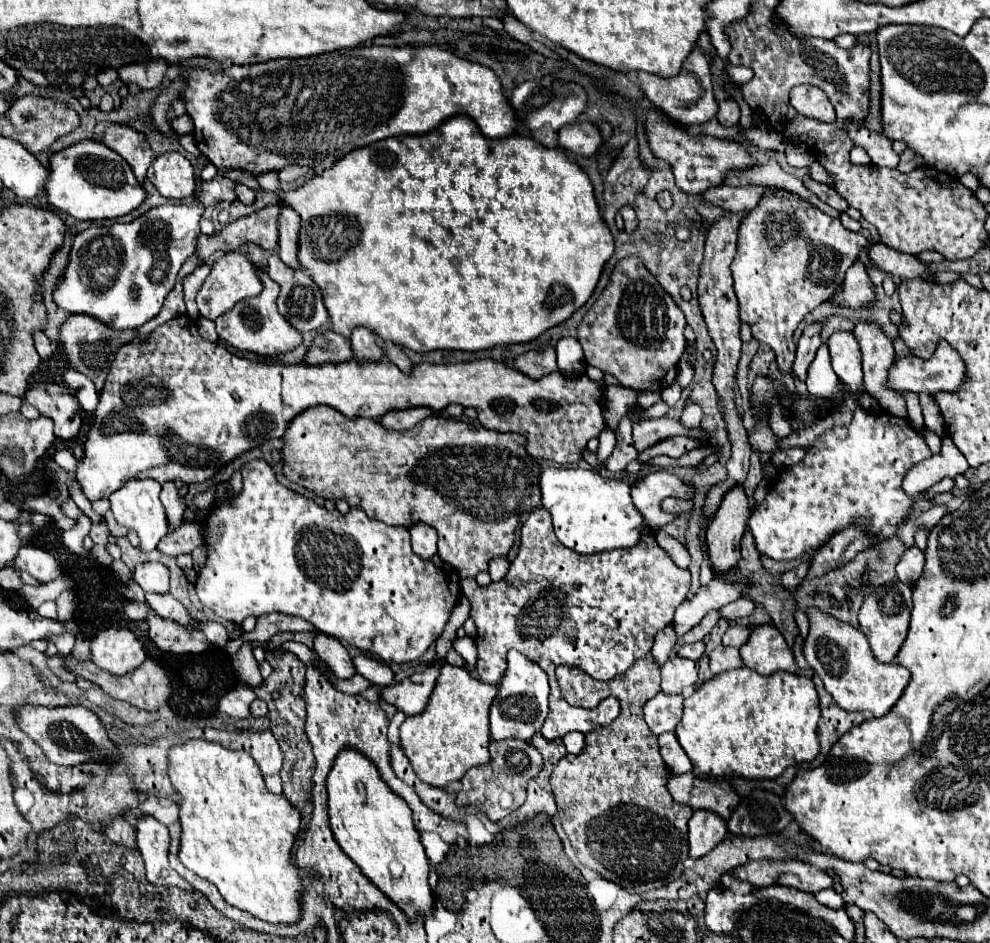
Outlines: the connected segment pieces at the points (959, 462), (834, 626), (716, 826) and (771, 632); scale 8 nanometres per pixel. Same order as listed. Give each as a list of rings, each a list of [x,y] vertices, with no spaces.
[[[944,438],[942,452],[912,466],[908,470],[908,474],[904,476],[902,488],[906,490],[908,496],[916,496],[918,492],[928,490],[930,486],[940,482],[942,478],[946,478],[946,476],[956,478],[958,474],[962,474],[966,470],[968,470],[966,458],[962,458],[962,454],[958,454],[958,448],[954,446],[954,442],[950,442],[950,438]]]
[[[808,614],[810,634],[806,638],[804,656],[808,664],[818,672],[826,690],[832,698],[850,712],[870,712],[874,718],[884,716],[904,694],[910,672],[900,664],[878,664],[866,636],[844,622],[834,622],[834,618],[822,618],[822,614]]]
[[[696,810],[688,822],[688,844],[690,858],[702,858],[714,846],[718,846],[726,836],[726,822],[718,814],[706,810]]]
[[[756,626],[752,628],[750,642],[740,648],[744,666],[762,674],[770,676],[778,670],[796,672],[794,656],[782,638],[782,634],[774,626]]]

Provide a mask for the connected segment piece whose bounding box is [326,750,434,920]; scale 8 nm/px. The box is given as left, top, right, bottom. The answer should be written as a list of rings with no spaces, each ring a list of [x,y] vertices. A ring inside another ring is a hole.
[[[342,750],[332,772],[328,774],[328,814],[334,840],[348,854],[348,858],[362,870],[362,874],[378,886],[410,920],[426,916],[434,908],[434,898],[428,884],[430,864],[420,844],[420,834],[412,822],[408,804],[392,794],[382,782],[376,766],[356,750]],[[390,862],[400,862],[404,874],[400,878],[390,874]]]

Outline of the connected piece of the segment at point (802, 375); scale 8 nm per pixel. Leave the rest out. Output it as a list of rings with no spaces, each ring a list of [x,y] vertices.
[[[814,322],[810,326],[806,326],[806,330],[800,336],[798,342],[798,352],[796,352],[796,362],[794,362],[794,376],[798,380],[806,380],[808,374],[808,366],[812,364],[818,346],[822,344],[820,340],[820,322]]]

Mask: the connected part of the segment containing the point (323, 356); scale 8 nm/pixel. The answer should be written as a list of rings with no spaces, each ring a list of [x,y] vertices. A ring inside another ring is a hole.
[[[324,332],[316,336],[312,348],[306,352],[304,360],[308,364],[324,364],[324,362],[346,362],[350,360],[350,340],[336,334],[336,332]]]

